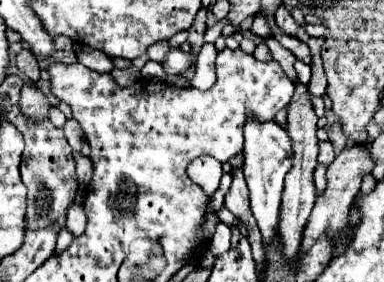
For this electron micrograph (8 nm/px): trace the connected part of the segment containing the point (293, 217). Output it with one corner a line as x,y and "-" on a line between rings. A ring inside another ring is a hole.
298,83
296,93
290,101
288,109
288,135
294,145
294,165
288,171
288,177
284,181
284,193
282,193
282,209
280,209
280,237
284,243
284,257
294,261
296,253
300,251
300,235
308,221
308,215
314,207
316,199
316,187
314,187
314,169
316,169
316,155
318,155
318,137
316,137
316,113
312,109
312,103
308,99
308,87

